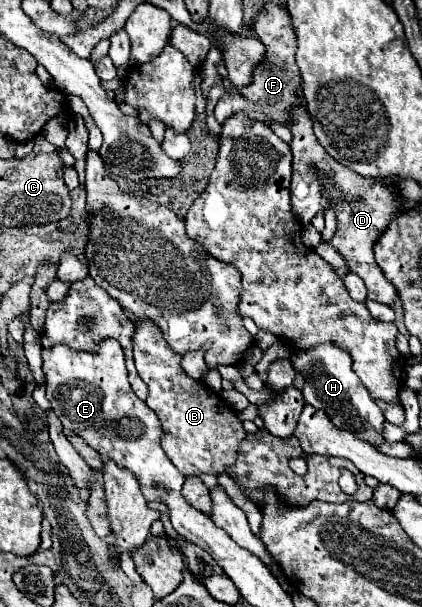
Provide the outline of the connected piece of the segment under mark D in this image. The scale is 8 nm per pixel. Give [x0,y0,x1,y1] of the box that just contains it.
[290,104,400,306]

